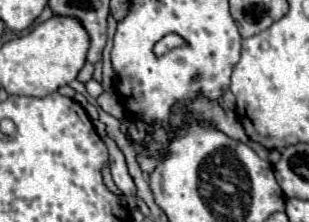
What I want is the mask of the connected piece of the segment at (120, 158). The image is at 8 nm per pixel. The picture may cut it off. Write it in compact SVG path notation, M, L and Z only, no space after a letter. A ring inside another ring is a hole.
M108 136L101 137L101 139L110 151L110 171L112 171L112 179L116 183L116 187L124 195L136 195L136 185L128 173L124 153L116 147L116 143Z

